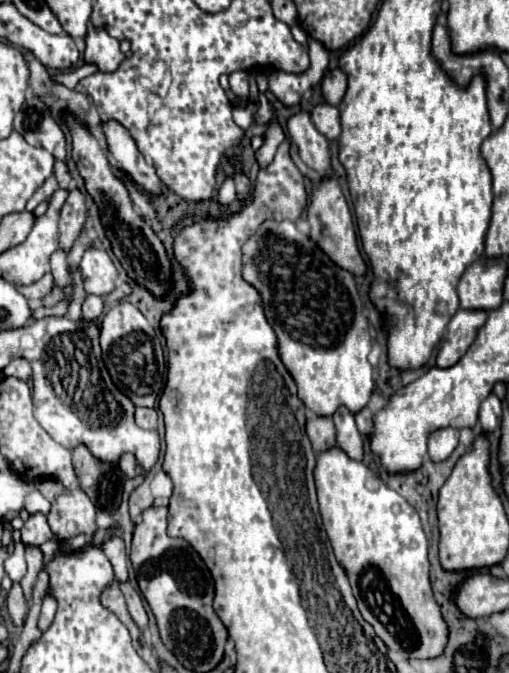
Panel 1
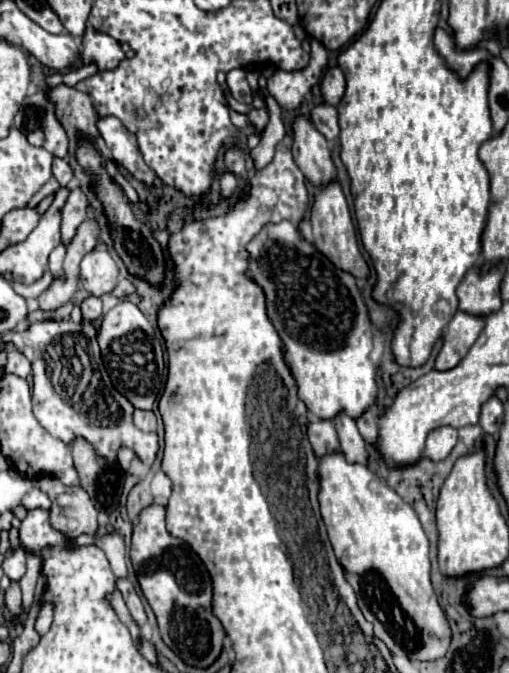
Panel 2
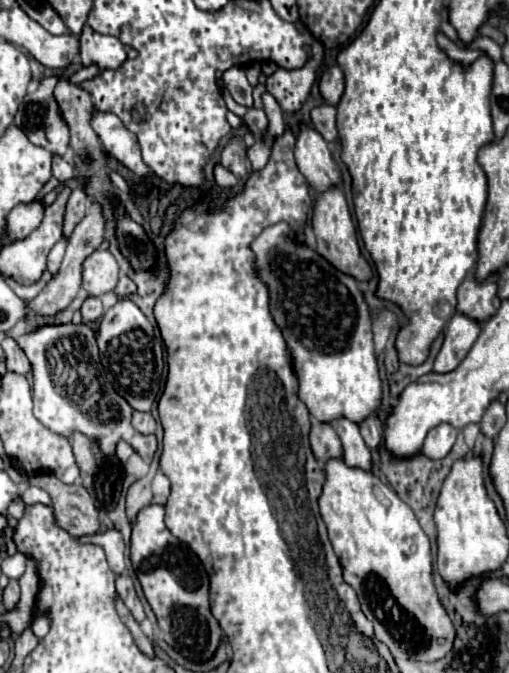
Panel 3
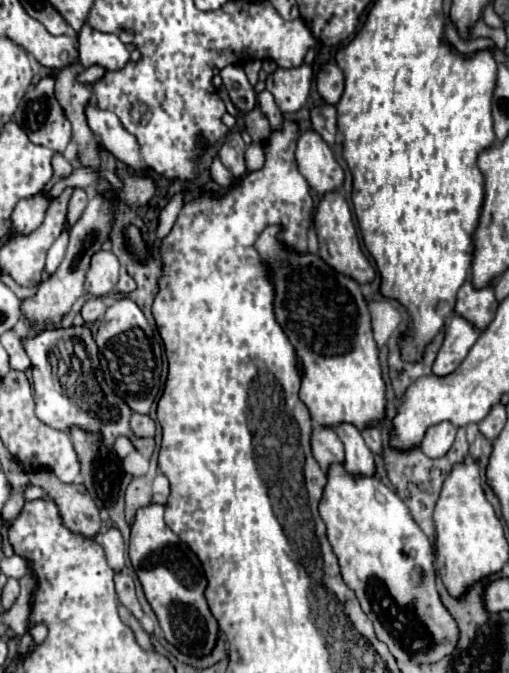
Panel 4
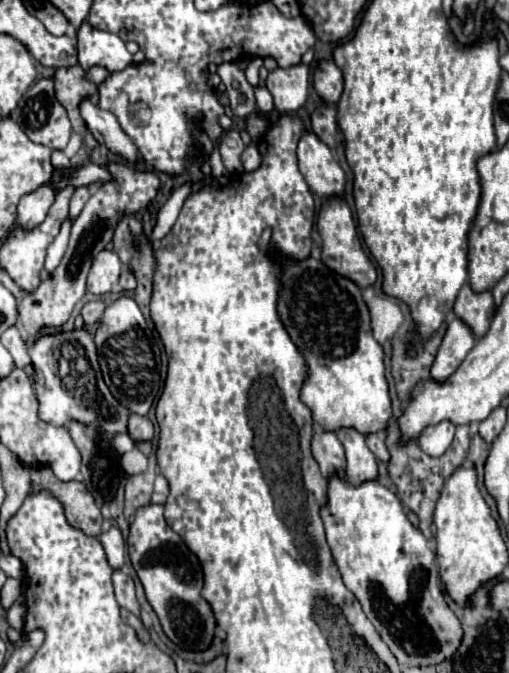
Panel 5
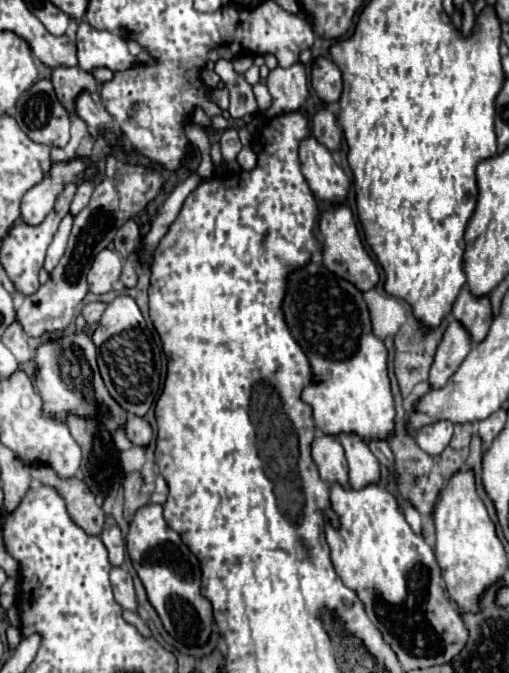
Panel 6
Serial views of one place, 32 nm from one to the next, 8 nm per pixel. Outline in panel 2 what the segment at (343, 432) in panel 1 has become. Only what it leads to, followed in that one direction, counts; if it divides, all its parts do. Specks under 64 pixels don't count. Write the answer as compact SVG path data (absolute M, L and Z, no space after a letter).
M338 414L334 420L334 428L338 432L340 438L340 450L344 454L344 458L348 458L348 462L360 462L360 464L368 464L368 450L366 450L366 442L360 436L356 422L346 416L346 414Z

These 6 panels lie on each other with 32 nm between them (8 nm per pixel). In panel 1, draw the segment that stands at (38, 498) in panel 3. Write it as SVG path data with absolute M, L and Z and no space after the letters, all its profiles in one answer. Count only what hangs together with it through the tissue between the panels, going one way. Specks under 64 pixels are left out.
M34 490L34 492L28 494L28 498L24 500L24 508L26 508L30 514L34 514L34 510L36 510L36 512L42 512L42 514L48 514L50 502L48 502L38 490Z

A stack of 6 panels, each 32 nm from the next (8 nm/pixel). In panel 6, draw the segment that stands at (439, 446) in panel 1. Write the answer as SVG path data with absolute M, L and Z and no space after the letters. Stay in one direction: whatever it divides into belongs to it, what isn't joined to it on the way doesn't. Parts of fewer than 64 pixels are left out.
M448 420L434 422L434 424L428 424L428 426L422 426L416 432L416 444L424 452L436 456L436 454L440 454L448 446L448 442L452 438L452 432L454 432L452 422L448 422Z

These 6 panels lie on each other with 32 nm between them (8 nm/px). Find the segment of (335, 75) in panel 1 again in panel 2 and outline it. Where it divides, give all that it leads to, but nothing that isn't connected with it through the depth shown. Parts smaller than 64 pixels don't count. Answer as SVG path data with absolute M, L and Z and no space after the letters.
M338 66L334 68L328 68L322 76L322 82L320 82L320 90L322 90L322 96L328 104L332 106L338 106L340 98L344 96L344 90L346 90L346 80L344 80L344 74Z

